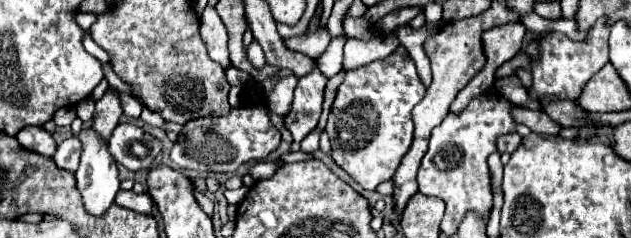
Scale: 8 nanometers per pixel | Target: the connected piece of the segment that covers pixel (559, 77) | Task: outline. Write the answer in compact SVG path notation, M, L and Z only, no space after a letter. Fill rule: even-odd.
M601 17L595 23L595 27L589 29L585 43L573 41L563 33L551 33L549 37L545 37L541 41L541 59L533 65L533 91L529 95L533 99L541 99L545 95L557 95L577 101L585 83L609 61L607 39L609 39L609 27L605 23L605 17Z

